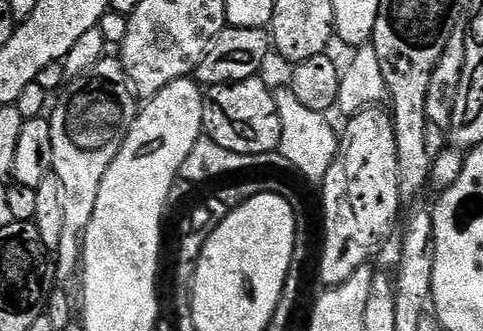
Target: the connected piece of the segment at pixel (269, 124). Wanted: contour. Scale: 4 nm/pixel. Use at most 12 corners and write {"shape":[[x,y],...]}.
{"shape":[[262,76],[209,87],[205,137],[232,152],[278,150],[275,91]]}

